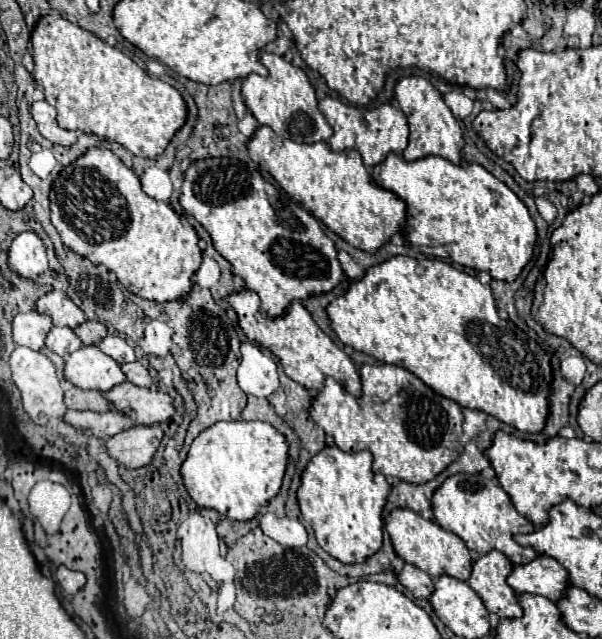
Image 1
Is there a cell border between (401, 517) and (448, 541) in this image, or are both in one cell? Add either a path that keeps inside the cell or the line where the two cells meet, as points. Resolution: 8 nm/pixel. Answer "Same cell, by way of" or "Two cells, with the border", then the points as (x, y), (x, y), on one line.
Same cell, by way of (416, 524), (446, 537)

